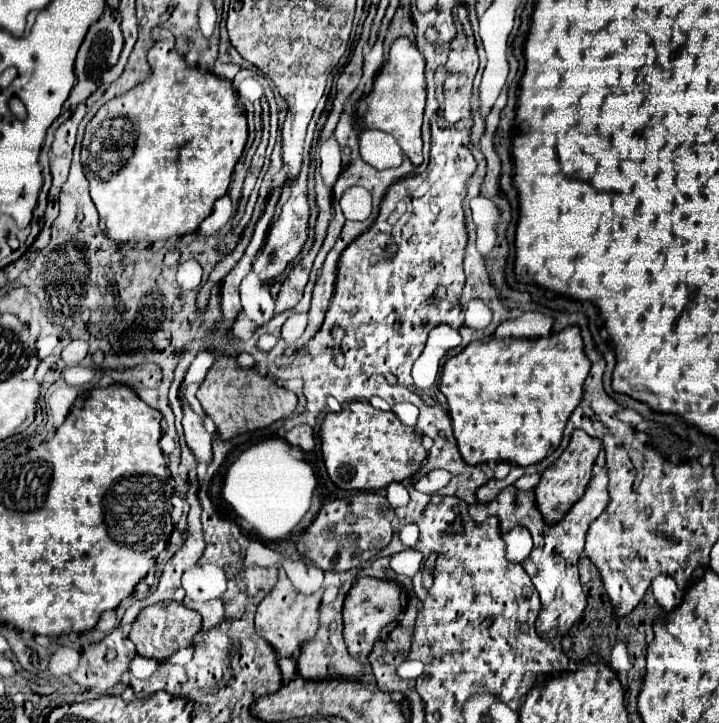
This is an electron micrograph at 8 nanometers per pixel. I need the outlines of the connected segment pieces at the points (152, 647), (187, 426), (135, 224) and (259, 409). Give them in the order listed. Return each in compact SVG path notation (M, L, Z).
M160 602L160 604L152 604L146 606L136 622L132 624L132 632L130 632L130 640L136 644L136 652L140 656L146 658L156 658L156 660L166 660L170 658L178 648L182 646L192 646L192 638L196 632L200 632L202 628L202 620L200 614L188 610L184 604L180 602Z
M184 406L182 426L184 426L186 444L188 444L190 452L194 454L196 462L208 466L212 462L212 446L210 446L212 444L212 436L206 432L206 428L202 424L202 418L198 414L194 414L194 410Z
M172 40L156 42L148 52L148 62L152 66L152 76L148 80L144 80L142 84L138 84L138 88L132 88L126 94L122 94L120 98L114 98L108 104L104 104L98 110L98 114L90 120L90 124L86 126L86 134L84 134L84 140L82 140L82 166L84 166L86 178L90 182L90 196L96 204L96 208L98 208L98 214L100 214L100 228L106 232L106 236L110 240L114 240L118 244L122 244L122 242L148 242L148 244L154 244L158 240L182 238L186 234L196 232L200 222L206 220L212 214L214 202L228 192L234 166L236 166L238 158L242 156L242 150L244 150L244 144L246 144L246 138L248 138L246 110L240 104L238 94L236 94L236 90L232 88L230 82L220 80L214 74L202 74L196 68L190 70L186 60L174 50Z
M220 358L212 364L196 398L200 400L206 416L212 418L216 434L222 440L232 440L234 436L262 430L276 420L290 418L298 406L296 394L278 388L270 376L258 376L254 368L240 368L234 358Z

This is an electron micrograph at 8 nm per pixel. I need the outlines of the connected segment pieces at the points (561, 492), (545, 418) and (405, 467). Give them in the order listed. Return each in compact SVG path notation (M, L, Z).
M574 430L570 444L562 452L562 456L548 470L542 472L540 484L536 486L536 502L538 502L538 508L542 510L542 516L546 522L560 520L564 516L564 512L568 512L568 508L584 494L584 490L592 478L594 460L600 450L602 450L600 440L588 436L584 430Z
M578 326L540 338L488 338L470 342L460 354L450 356L440 376L440 392L448 400L454 438L468 464L514 462L520 466L536 464L554 452L562 440L568 416L582 400L582 386L590 372L590 360L584 352Z
M350 402L342 412L328 412L320 426L322 456L330 480L344 490L374 492L390 482L402 482L414 476L426 458L422 436L402 424L394 412L372 408L368 402Z

